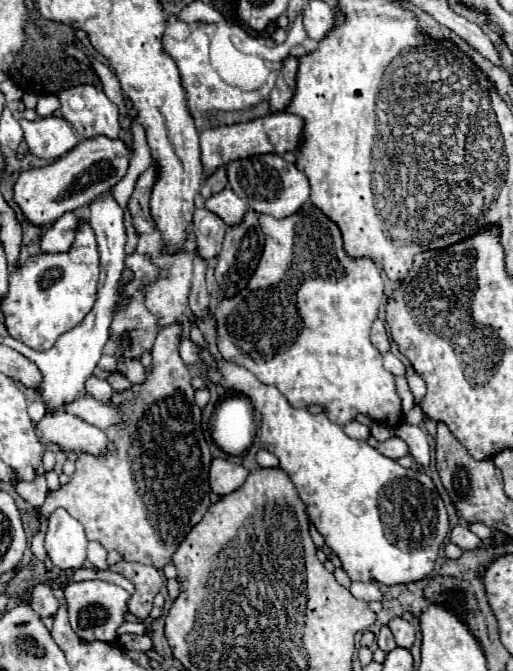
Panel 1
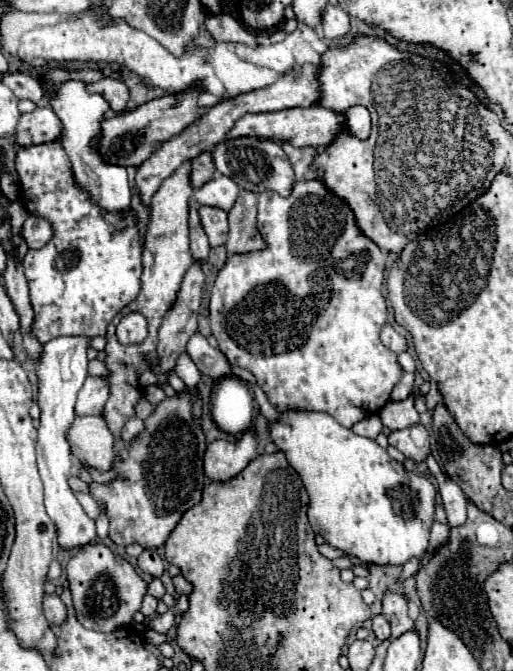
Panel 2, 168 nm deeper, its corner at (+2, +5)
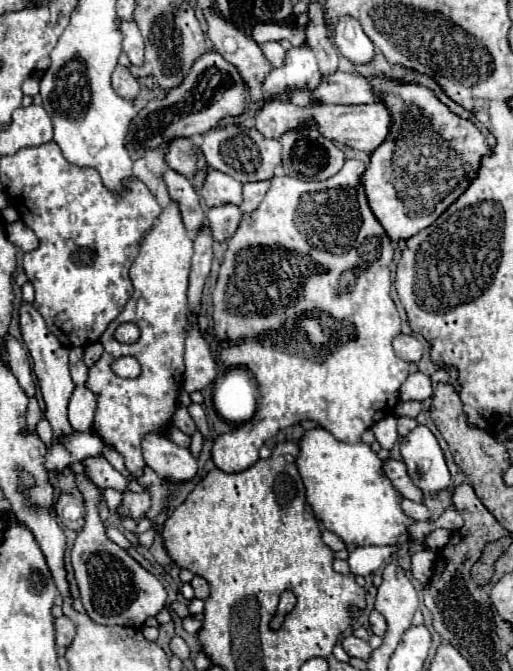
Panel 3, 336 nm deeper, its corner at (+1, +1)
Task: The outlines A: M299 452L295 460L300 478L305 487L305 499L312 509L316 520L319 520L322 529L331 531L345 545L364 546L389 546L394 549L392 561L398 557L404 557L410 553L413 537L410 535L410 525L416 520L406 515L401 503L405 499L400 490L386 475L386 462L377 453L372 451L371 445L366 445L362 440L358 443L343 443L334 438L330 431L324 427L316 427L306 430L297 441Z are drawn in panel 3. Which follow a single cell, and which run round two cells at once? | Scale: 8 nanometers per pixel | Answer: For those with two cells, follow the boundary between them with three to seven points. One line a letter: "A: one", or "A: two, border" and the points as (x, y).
A: one

